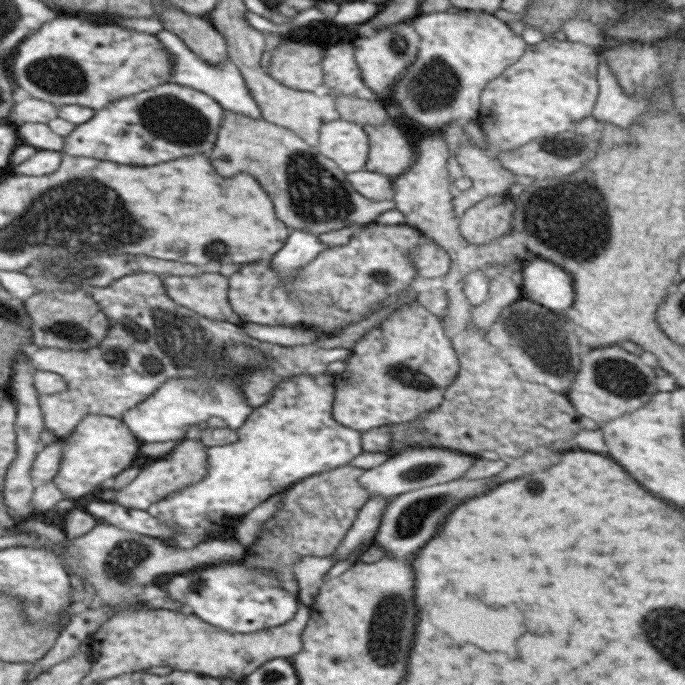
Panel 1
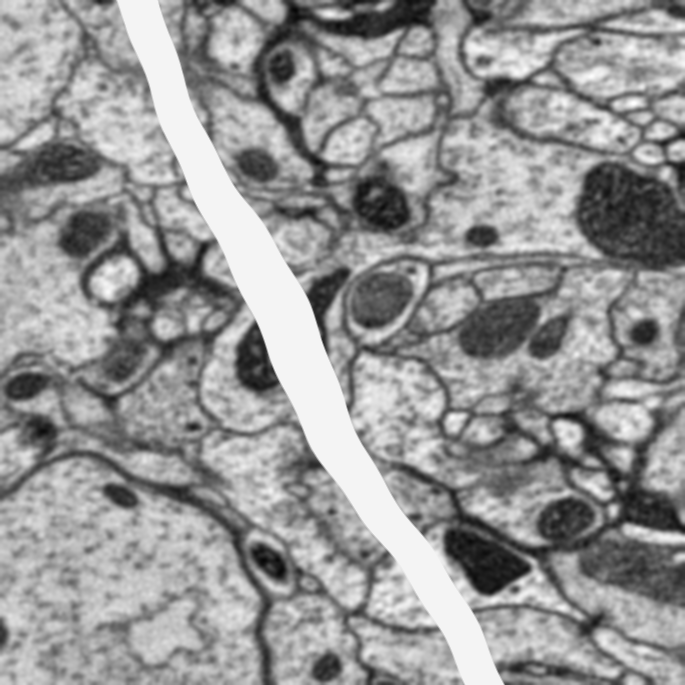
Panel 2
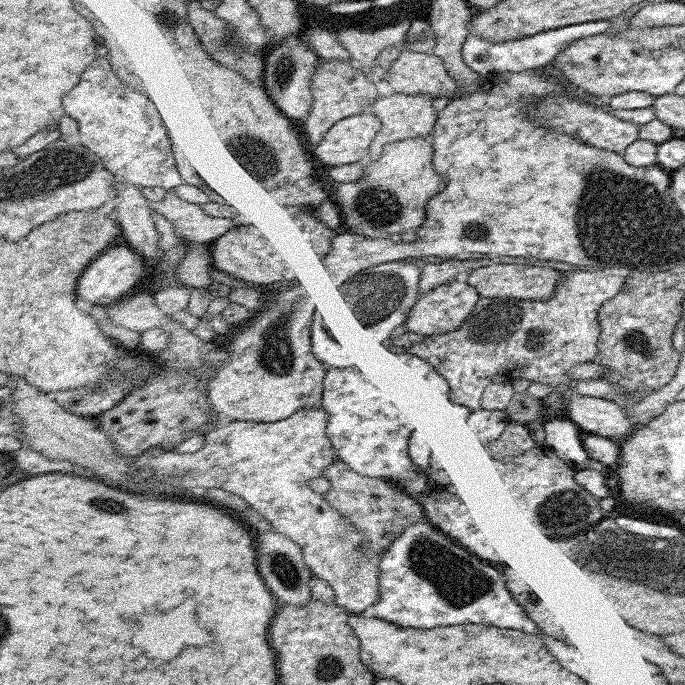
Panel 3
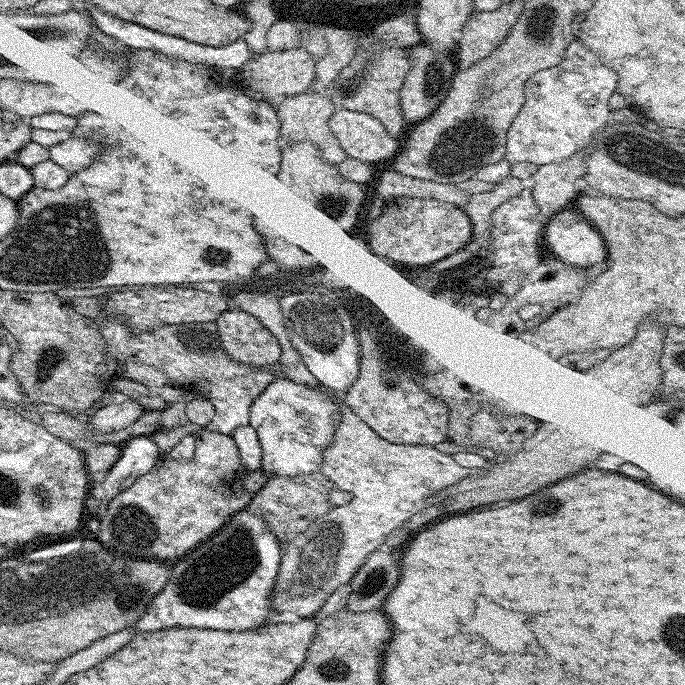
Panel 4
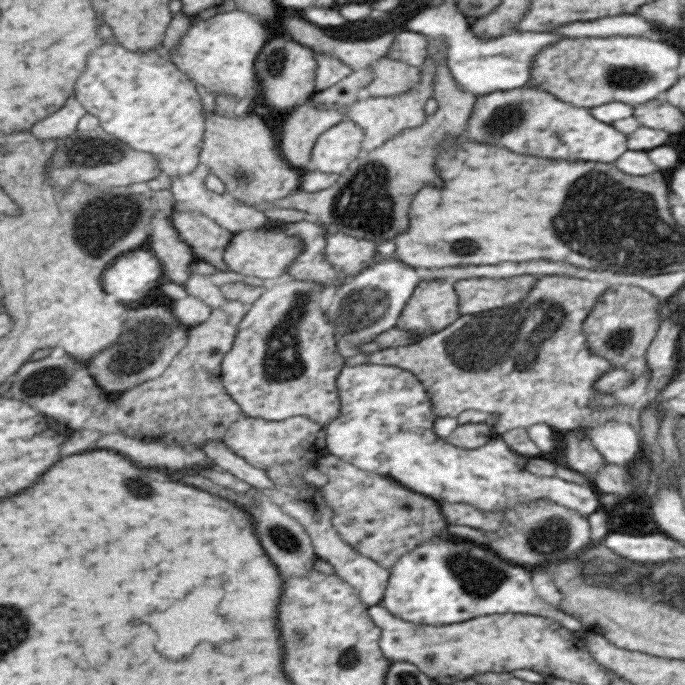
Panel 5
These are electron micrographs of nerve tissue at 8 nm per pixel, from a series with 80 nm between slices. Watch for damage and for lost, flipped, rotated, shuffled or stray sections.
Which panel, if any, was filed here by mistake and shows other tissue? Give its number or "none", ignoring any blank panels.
none

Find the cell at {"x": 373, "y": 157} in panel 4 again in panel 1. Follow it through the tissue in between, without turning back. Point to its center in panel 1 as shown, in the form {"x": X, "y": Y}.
{"x": 343, "y": 143}

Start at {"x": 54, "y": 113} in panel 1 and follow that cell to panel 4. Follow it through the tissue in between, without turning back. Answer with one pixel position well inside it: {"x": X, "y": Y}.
{"x": 12, "y": 135}

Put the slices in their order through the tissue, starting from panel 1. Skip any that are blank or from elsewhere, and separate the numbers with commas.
1, 5, 2, 3, 4

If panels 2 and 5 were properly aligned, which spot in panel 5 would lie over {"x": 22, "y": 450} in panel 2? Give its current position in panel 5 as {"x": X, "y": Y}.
{"x": 30, "y": 446}

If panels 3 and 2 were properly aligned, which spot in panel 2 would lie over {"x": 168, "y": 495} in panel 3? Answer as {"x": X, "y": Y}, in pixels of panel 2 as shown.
{"x": 167, "y": 491}

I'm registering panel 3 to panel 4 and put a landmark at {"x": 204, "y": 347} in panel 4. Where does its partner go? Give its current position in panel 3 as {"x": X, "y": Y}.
{"x": 490, "y": 325}

